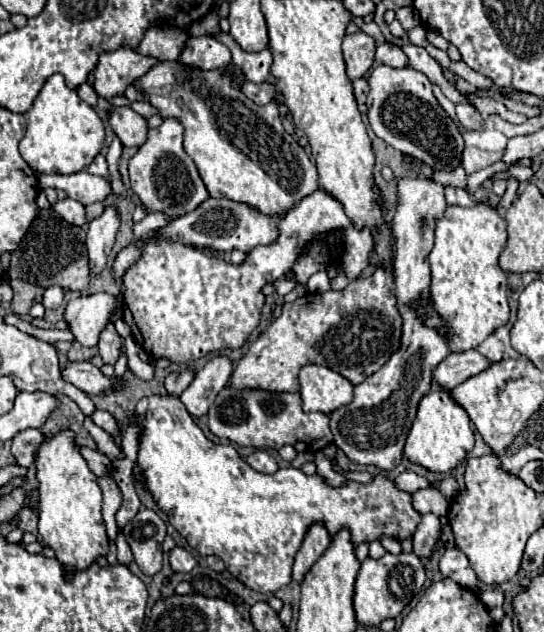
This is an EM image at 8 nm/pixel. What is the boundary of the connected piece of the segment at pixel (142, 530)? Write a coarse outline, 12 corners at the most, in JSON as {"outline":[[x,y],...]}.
{"outline":[[141,507],[123,527],[145,575],[161,569],[163,519]]}

